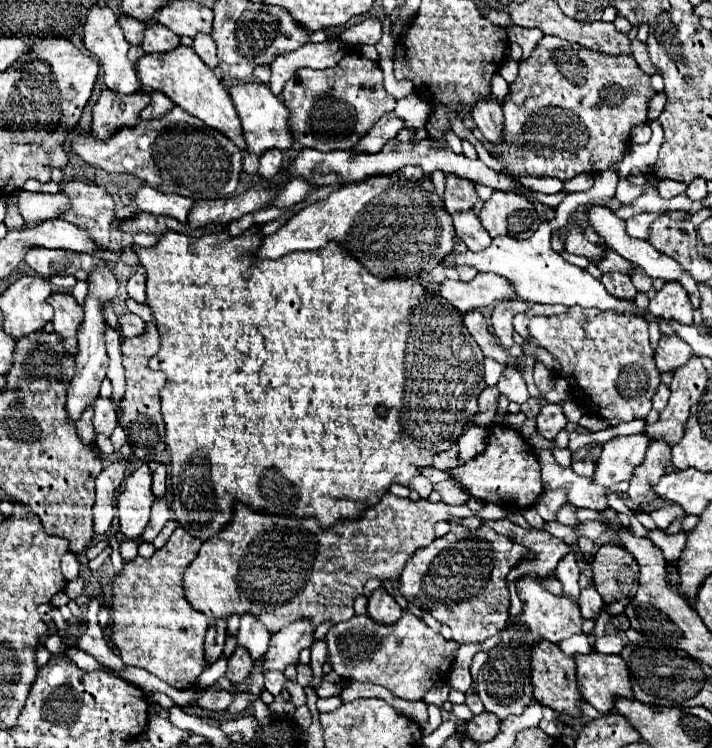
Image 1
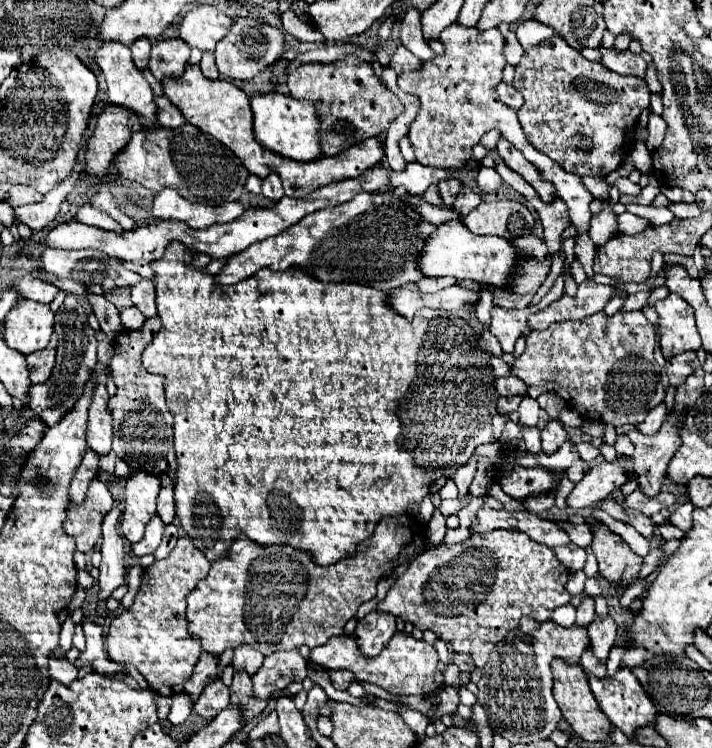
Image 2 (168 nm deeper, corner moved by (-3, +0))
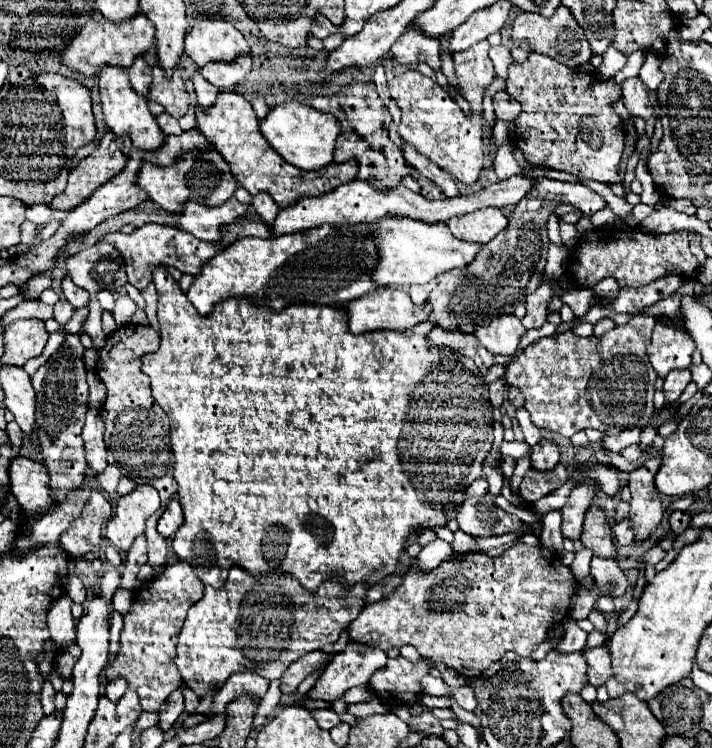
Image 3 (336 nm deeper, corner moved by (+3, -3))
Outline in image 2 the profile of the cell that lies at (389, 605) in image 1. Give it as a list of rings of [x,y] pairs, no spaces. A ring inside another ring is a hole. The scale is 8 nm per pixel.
[[[370,612],[356,624],[356,644],[366,658],[376,658],[396,632],[396,618],[386,612]]]

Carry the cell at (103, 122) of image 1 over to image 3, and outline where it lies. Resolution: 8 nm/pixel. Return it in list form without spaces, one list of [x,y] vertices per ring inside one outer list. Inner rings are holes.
[[[106,131],[104,137],[100,139],[98,147],[94,149],[94,153],[88,155],[88,157],[84,157],[84,159],[70,171],[66,189],[52,199],[50,207],[52,207],[52,209],[64,209],[64,211],[78,207],[84,199],[88,199],[88,197],[94,193],[96,187],[108,183],[114,175],[118,175],[118,173],[124,169],[128,157],[130,157],[130,149],[132,149],[132,141],[128,139],[128,135],[112,135],[110,131]]]

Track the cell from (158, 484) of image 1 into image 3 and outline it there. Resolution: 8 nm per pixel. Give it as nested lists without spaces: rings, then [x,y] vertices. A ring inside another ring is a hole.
[[[170,499],[160,515],[160,521],[158,521],[158,533],[164,535],[164,537],[172,537],[176,533],[176,529],[180,527],[180,523],[184,521],[184,513],[182,513],[182,507],[176,499]]]

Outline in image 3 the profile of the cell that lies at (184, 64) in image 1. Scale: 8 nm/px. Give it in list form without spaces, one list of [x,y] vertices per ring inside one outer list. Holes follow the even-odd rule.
[[[220,91],[212,107],[208,109],[194,107],[194,111],[196,111],[196,129],[228,161],[236,181],[242,187],[246,187],[252,195],[268,191],[282,209],[294,205],[300,197],[322,195],[336,189],[338,185],[356,179],[356,163],[332,163],[332,167],[324,167],[324,171],[300,171],[290,163],[284,163],[284,159],[280,159],[280,155],[276,155],[276,151],[272,151],[272,147],[260,135],[256,113],[252,111],[250,103],[238,93]]]

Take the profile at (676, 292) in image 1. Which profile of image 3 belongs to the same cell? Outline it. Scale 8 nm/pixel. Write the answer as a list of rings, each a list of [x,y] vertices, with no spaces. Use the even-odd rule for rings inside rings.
[[[662,317],[656,319],[652,343],[648,347],[648,357],[660,377],[666,377],[672,369],[690,367],[694,349],[696,343],[688,335],[688,331],[678,325],[666,323]]]

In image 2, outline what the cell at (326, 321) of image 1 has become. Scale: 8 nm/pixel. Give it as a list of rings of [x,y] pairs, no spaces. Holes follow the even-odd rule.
[[[178,242],[170,244],[164,256],[150,264],[156,274],[156,304],[162,330],[142,352],[142,364],[150,374],[166,378],[166,402],[174,416],[174,448],[178,460],[174,482],[176,516],[186,536],[210,562],[222,558],[236,538],[246,536],[260,546],[286,544],[308,552],[318,566],[336,564],[338,560],[354,556],[358,544],[372,536],[380,520],[410,516],[412,506],[430,494],[436,472],[466,466],[480,444],[492,442],[492,416],[496,414],[498,402],[494,388],[496,378],[490,366],[490,354],[478,348],[476,332],[466,320],[450,320],[444,318],[449,315],[447,311],[423,308],[416,315],[425,320],[408,322],[386,304],[384,292],[378,292],[376,288],[360,284],[324,284],[296,268],[290,272],[270,272],[264,268],[258,276],[246,278],[234,286],[218,288],[214,276],[194,270],[190,264],[192,254]]]

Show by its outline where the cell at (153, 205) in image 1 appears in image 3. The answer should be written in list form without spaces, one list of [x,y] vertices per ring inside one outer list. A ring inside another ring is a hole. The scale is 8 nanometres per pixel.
[[[230,197],[222,207],[204,207],[200,203],[186,203],[182,213],[174,213],[176,223],[186,233],[202,241],[216,241],[220,239],[220,225],[228,225],[234,219],[246,215],[248,205],[240,203],[236,197]]]

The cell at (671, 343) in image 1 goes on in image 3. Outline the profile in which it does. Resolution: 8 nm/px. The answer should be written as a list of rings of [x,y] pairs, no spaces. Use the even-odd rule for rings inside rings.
[[[680,369],[680,371],[670,371],[668,377],[664,379],[664,395],[668,403],[674,403],[680,393],[684,391],[684,387],[692,381],[690,369]]]

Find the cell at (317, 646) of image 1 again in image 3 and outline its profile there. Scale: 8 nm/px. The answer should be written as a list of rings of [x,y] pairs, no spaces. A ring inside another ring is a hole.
[[[314,709],[314,711],[310,711],[310,715],[312,715],[314,721],[318,723],[318,727],[320,727],[320,729],[326,729],[326,731],[340,723],[338,715],[336,715],[334,711],[330,711],[330,709]]]

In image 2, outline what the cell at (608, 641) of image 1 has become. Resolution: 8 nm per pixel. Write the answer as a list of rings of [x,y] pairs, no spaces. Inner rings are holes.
[[[615,645],[612,650],[610,650],[610,654],[608,656],[608,660],[606,662],[607,666],[607,676],[613,677],[616,671],[620,667],[622,656],[625,652],[625,648],[622,646]]]

